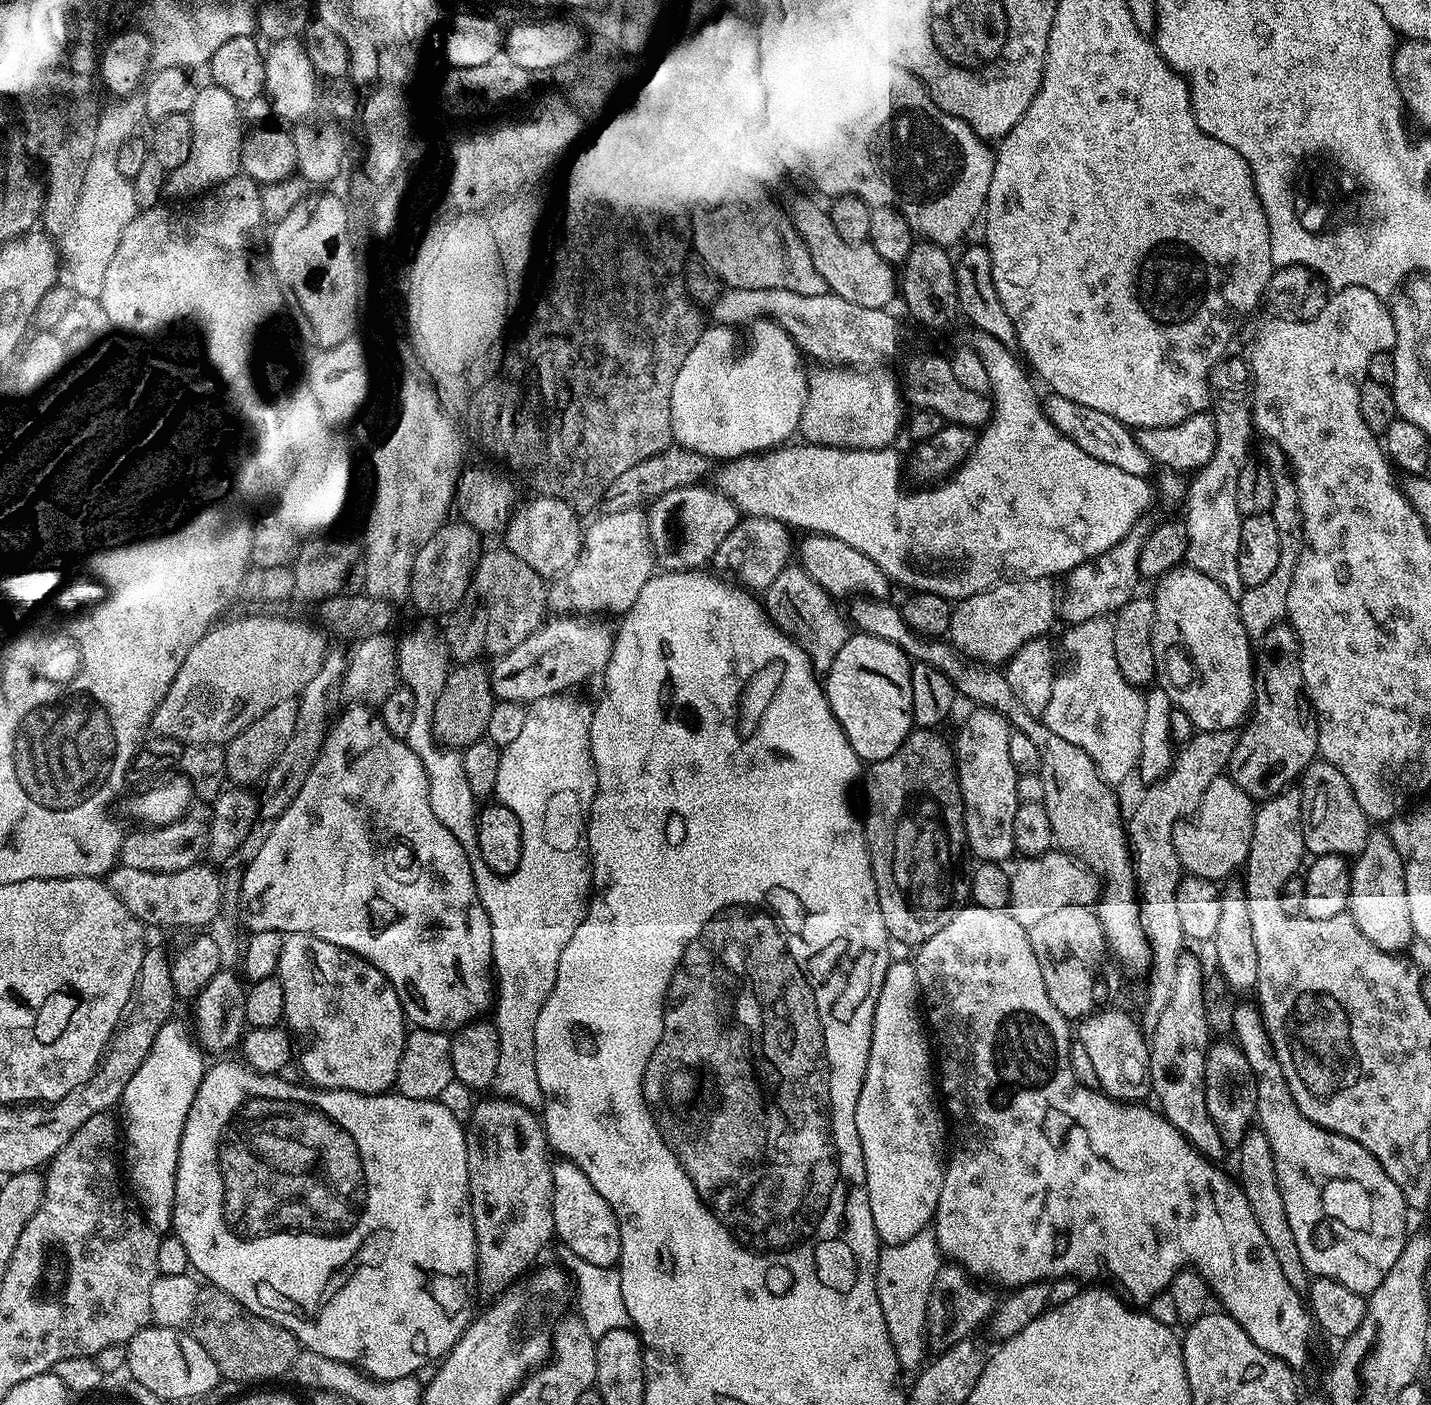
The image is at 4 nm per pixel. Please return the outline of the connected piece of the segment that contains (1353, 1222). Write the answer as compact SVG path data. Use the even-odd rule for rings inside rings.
M1240 1002L1235 1005L1232 1032L1234 1033L1235 1043L1239 1044L1246 1054L1246 1062L1250 1062L1252 1074L1256 1077L1255 1119L1258 1121L1259 1128L1266 1134L1266 1138L1270 1138L1270 1150L1274 1150L1274 1170L1278 1174L1278 1186L1282 1194L1282 1202L1286 1206L1286 1218L1290 1222L1290 1230L1294 1230L1294 1242L1298 1242L1298 1254L1302 1254L1302 1262L1305 1268L1308 1269L1313 1277L1325 1276L1326 1278L1334 1278L1338 1282L1342 1282L1342 1286L1346 1286L1350 1290L1361 1294L1371 1294L1380 1285L1382 1278L1386 1278L1386 1274L1390 1274L1390 1266L1394 1266L1394 1262L1398 1262L1398 1254L1402 1254L1402 1246L1410 1232L1410 1227L1408 1228L1410 1209L1406 1201L1404 1201L1402 1190L1396 1185L1394 1178L1390 1178L1390 1174L1386 1174L1386 1170L1382 1170L1382 1166L1376 1161L1374 1154L1370 1154L1358 1142L1354 1142L1342 1134L1334 1134L1330 1130L1310 1122L1310 1118L1306 1118L1302 1114L1302 1110L1298 1110L1298 1106L1290 1094L1290 1086L1282 1074L1282 1066L1276 1057L1272 1038L1268 1035L1264 1020L1260 1016L1260 1009L1255 1003L1241 1004Z

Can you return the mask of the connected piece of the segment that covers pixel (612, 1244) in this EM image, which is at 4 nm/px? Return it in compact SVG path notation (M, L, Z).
M560 1158L552 1165L552 1205L554 1206L555 1239L565 1248L569 1248L574 1255L590 1262L593 1266L615 1268L620 1263L622 1254L622 1234L620 1223L614 1210L594 1190L594 1185L586 1174L574 1162Z

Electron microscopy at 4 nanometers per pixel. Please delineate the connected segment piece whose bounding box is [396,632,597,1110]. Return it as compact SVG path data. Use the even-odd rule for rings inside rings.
M414 632L397 643L396 668L401 683L415 698L414 717L409 733L404 738L405 744L410 746L414 754L419 755L427 771L431 805L438 822L453 834L466 853L471 874L476 879L476 893L492 927L492 967L498 985L498 995L494 1000L494 1023L500 1042L494 1092L497 1097L540 1110L546 1103L546 1097L536 1065L535 1027L538 1026L544 1004L554 990L562 950L566 950L570 938L574 938L590 903L590 860L582 847L582 841L586 836L586 821L596 799L597 788L596 763L592 752L594 708L580 700L571 700L571 695L561 694L542 698L527 709L531 727L503 753L498 768L498 786L494 793L495 799L511 810L514 818L518 818L524 839L524 853L515 874L493 877L490 866L483 861L478 845L480 808L466 776L463 755L455 749L441 746L433 734L434 710L437 709L438 698L450 675L450 658L441 647L436 648L426 635Z

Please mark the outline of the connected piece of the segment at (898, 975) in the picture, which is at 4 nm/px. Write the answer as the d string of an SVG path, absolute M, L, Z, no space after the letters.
M894 960L886 970L886 978L878 994L878 1006L874 1006L870 1054L862 1090L858 1094L856 1125L858 1138L862 1142L866 1174L864 1185L870 1198L874 1230L880 1236L881 1245L906 1242L933 1223L946 1167L946 1116L934 1083L934 1052L922 1015L915 963Z

